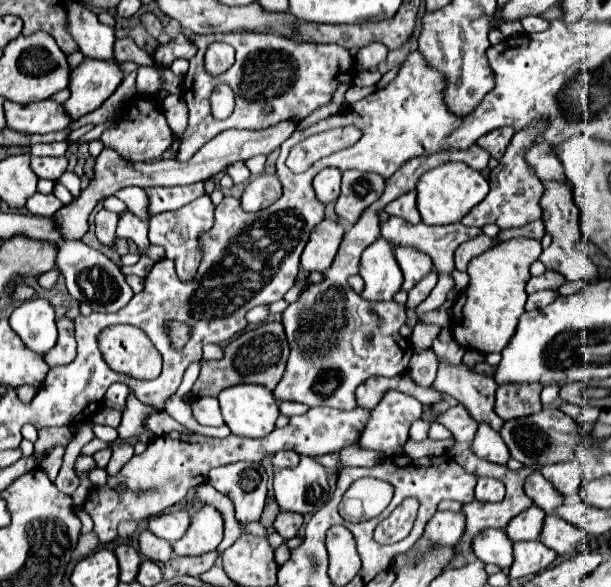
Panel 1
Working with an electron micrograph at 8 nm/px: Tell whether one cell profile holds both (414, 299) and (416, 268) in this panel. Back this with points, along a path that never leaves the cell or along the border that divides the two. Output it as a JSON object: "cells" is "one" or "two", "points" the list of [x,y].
{"cells":"two","points":[[407,293],[433,269]]}

